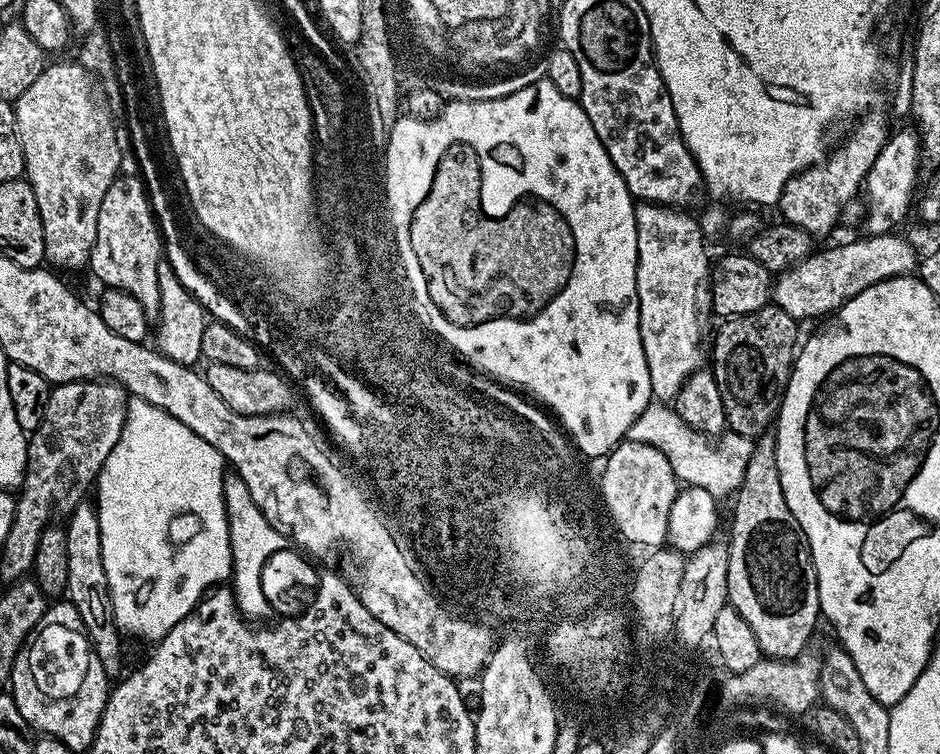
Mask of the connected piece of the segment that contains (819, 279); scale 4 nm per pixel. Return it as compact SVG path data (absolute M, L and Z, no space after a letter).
M900 234L865 235L863 239L828 248L825 252L813 251L812 255L779 273L772 286L772 300L776 307L786 310L786 314L797 322L816 320L819 316L835 313L847 300L878 282L895 276L910 276L917 271L916 248Z

